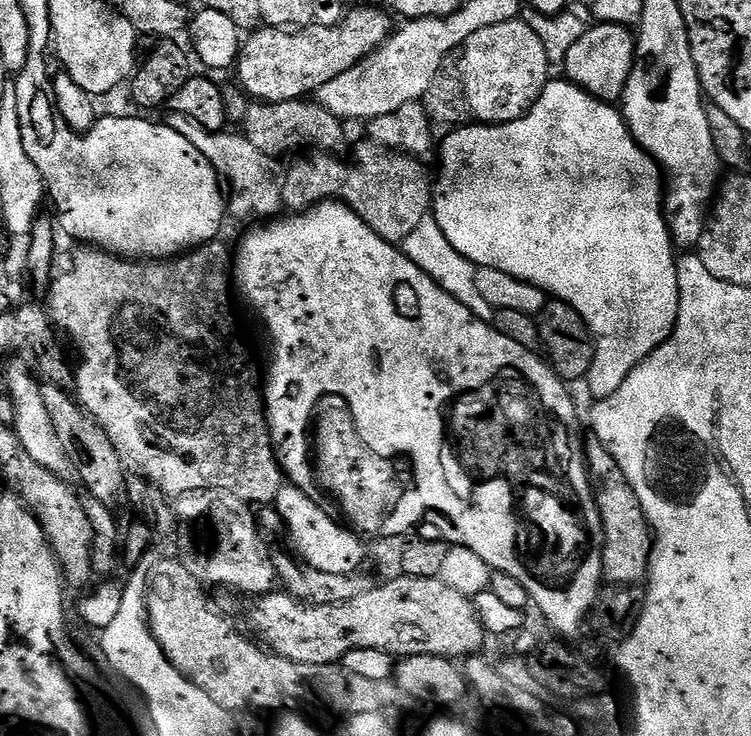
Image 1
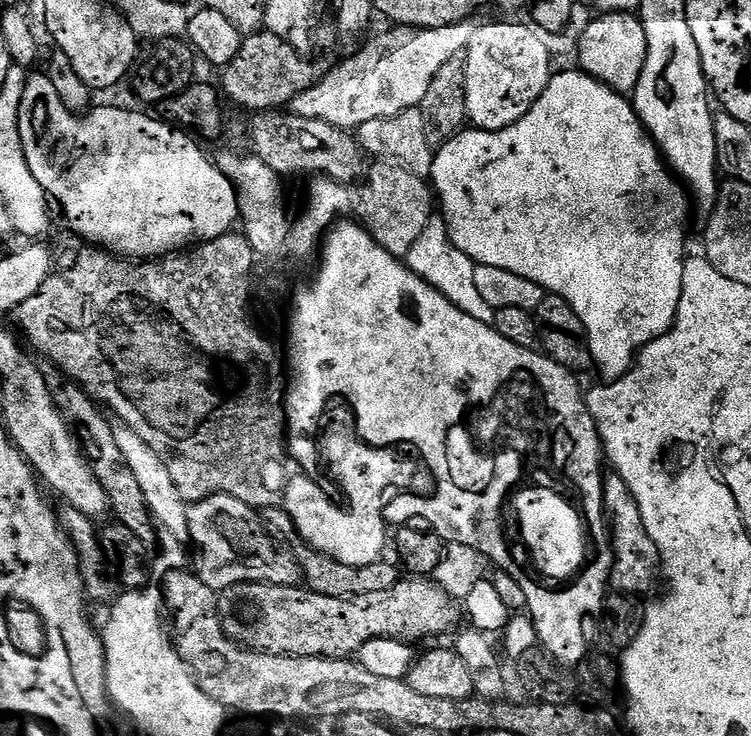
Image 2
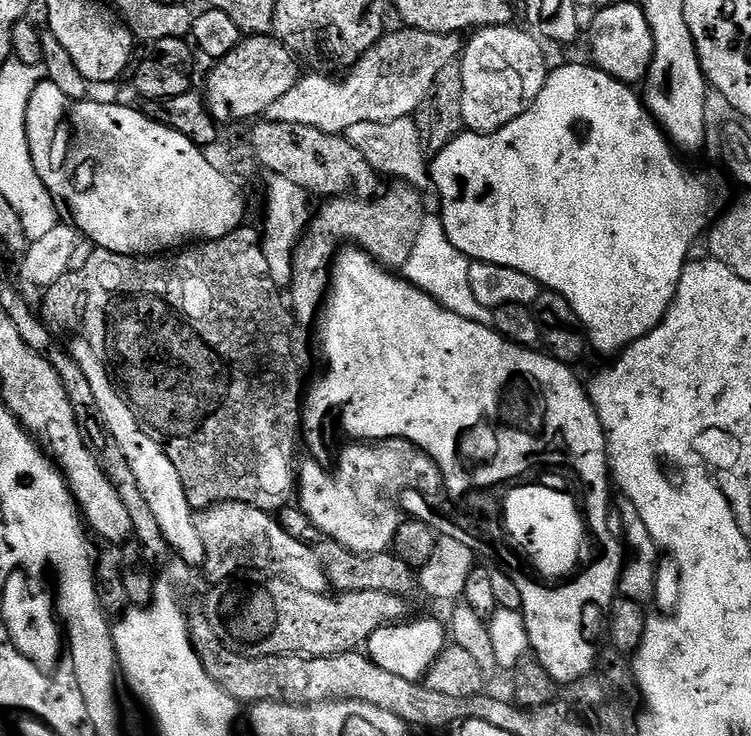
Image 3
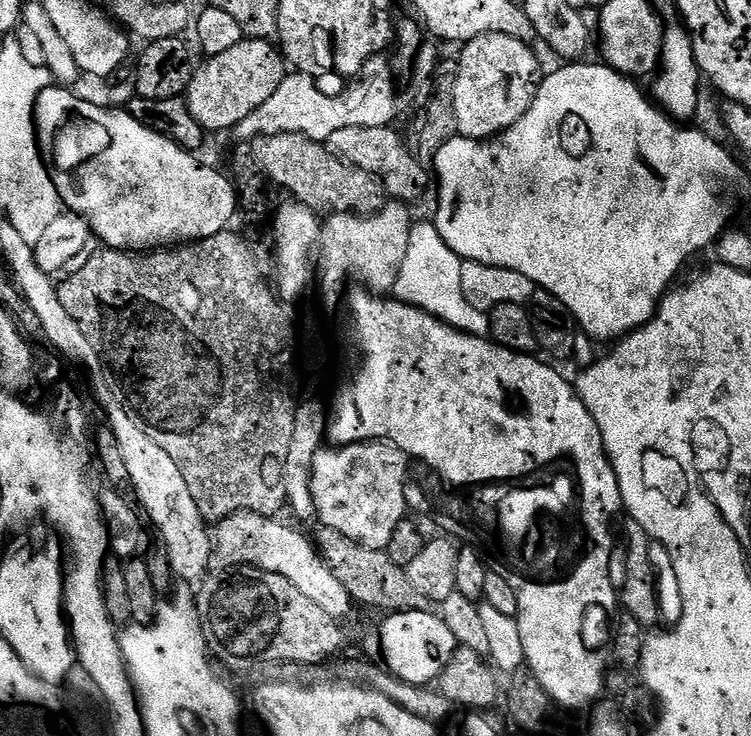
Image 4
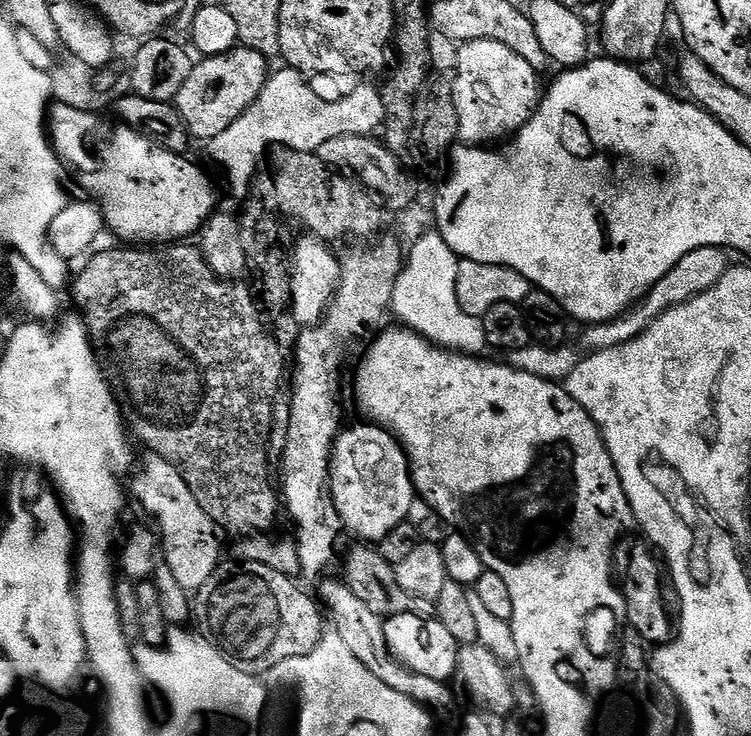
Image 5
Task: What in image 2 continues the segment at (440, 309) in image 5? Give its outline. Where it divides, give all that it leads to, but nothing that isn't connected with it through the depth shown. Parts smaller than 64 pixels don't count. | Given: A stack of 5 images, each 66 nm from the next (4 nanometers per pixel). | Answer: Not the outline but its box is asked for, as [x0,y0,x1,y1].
[406,214,496,325]

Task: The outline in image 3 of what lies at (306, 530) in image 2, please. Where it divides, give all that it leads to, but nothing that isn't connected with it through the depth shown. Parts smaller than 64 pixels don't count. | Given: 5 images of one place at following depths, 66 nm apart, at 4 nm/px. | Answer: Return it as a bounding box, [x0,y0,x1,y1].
[298,458,397,556]

